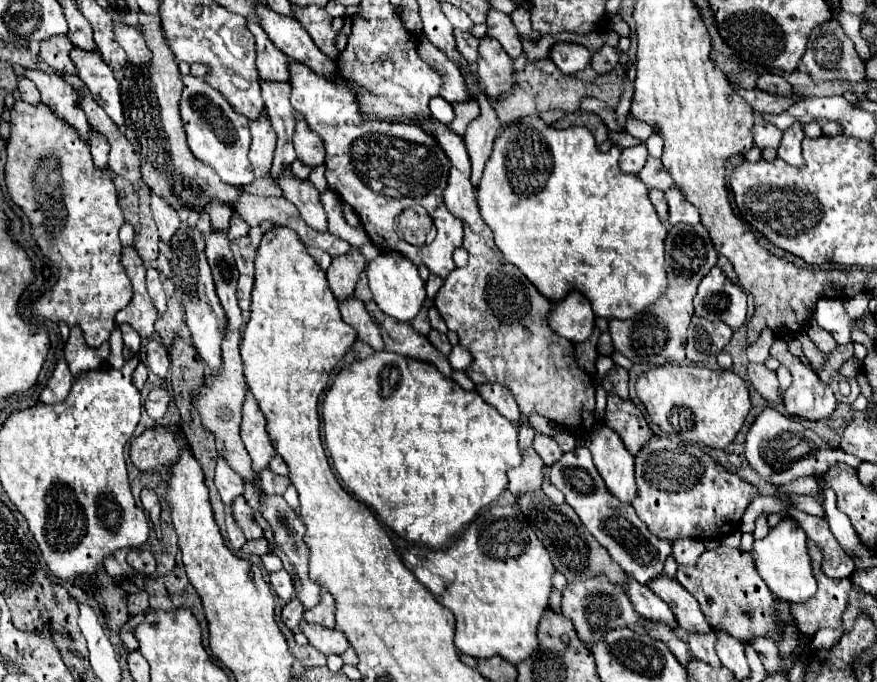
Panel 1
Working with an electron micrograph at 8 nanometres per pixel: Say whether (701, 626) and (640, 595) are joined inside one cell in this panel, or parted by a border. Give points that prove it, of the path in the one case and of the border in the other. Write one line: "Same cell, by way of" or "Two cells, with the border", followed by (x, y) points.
Two cells, with the border (648, 585), (656, 593), (656, 596), (659, 596), (664, 602), (666, 602), (666, 604), (668, 604), (670, 610), (674, 613), (678, 630)

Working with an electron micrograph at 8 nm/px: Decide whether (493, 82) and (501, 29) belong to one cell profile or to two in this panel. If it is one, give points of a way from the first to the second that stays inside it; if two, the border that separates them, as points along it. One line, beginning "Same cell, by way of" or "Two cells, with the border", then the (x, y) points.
Two cells, with the border (487, 35), (490, 38), (495, 38), (504, 47), (504, 50), (506, 50), (507, 55), (510, 56), (511, 59), (513, 59)

